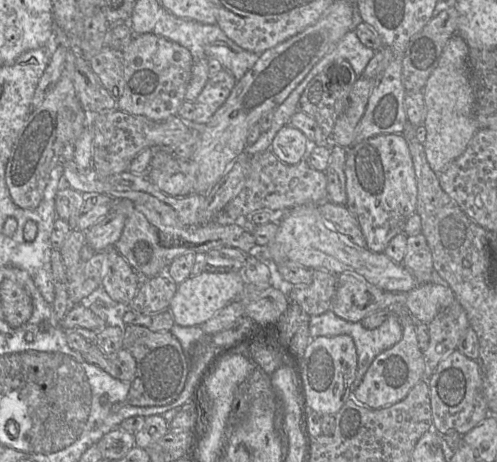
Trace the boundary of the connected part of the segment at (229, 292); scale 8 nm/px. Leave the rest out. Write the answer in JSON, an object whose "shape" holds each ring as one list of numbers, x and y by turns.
{"shape":[[238,270,203,271,178,284,176,293,171,300,169,311,173,314,175,323,180,326,202,326,218,311,238,299,243,288,244,282]]}

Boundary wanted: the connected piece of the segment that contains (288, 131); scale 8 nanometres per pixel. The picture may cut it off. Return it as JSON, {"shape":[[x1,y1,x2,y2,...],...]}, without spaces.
{"shape":[[287,125,275,135,270,150,284,163,293,165,306,159,310,141,299,129]]}

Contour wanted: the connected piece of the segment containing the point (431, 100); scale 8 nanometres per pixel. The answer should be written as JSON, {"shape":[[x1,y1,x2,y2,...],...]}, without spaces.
{"shape":[[460,35,452,36,422,89,425,101,423,125,426,129,423,147,427,161,436,173,444,171,458,158,479,130,474,118,474,94,468,75,469,50,467,42]]}

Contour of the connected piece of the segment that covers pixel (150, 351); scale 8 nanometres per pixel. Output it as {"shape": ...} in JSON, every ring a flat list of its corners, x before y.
{"shape":[[126,325,123,329,123,348,128,350,136,361,136,374,130,382,127,402,133,406,165,406,174,402,184,389,194,358,205,352,203,339,195,343,186,354,179,340,171,331,154,332,140,325]]}

